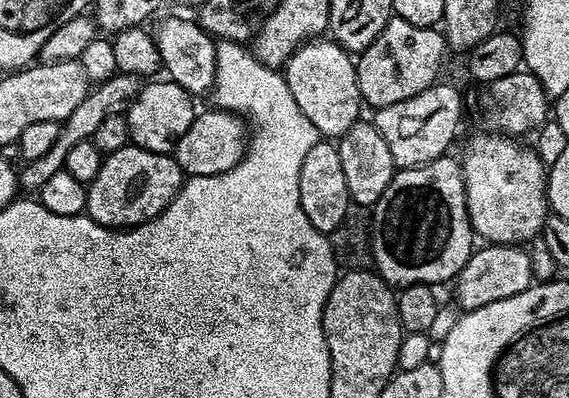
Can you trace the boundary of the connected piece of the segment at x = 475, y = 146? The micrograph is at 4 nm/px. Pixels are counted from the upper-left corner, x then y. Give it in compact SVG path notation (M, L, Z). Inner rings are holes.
M496 131L480 133L468 141L464 157L460 161L460 170L466 187L466 207L472 224L473 234L477 238L493 245L520 245L531 242L541 236L544 220L550 215L548 207L548 175L546 167L538 159L535 148L523 149L520 141Z

